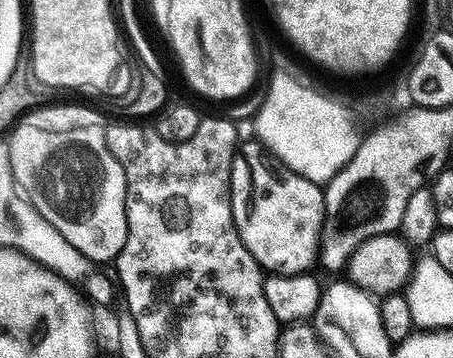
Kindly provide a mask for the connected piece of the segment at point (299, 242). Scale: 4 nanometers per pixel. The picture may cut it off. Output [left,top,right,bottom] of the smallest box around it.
[239,145,325,274]

